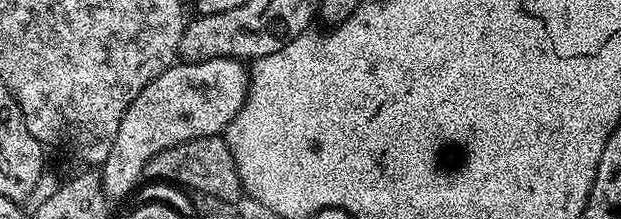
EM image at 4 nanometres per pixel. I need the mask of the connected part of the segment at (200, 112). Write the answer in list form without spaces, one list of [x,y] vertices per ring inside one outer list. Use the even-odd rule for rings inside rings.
[[[211,58],[210,60],[175,62],[170,68],[163,70],[159,78],[147,82],[147,86],[139,90],[135,102],[127,106],[119,122],[119,134],[115,134],[111,154],[107,154],[105,163],[99,168],[101,189],[105,191],[106,197],[116,202],[120,196],[127,195],[137,183],[142,182],[147,162],[161,151],[179,146],[188,140],[199,139],[201,136],[221,136],[235,118],[235,114],[239,114],[248,93],[249,68],[240,60]]]

